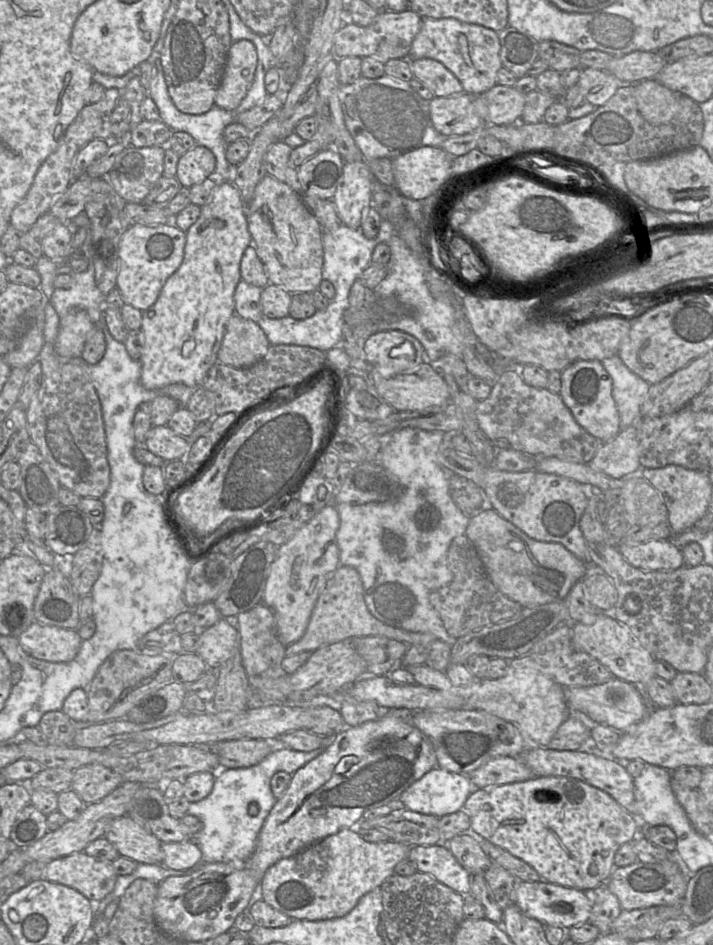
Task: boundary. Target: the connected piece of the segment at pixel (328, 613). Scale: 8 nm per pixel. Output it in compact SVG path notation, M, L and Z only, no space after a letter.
M340 565L330 575L324 589L321 591L304 635L298 641L287 646L285 654L288 656L304 651L315 651L325 645L366 636L387 637L408 645L424 647L430 647L432 643L439 640L434 634L399 629L375 618L365 604L363 585L359 573L350 566Z

